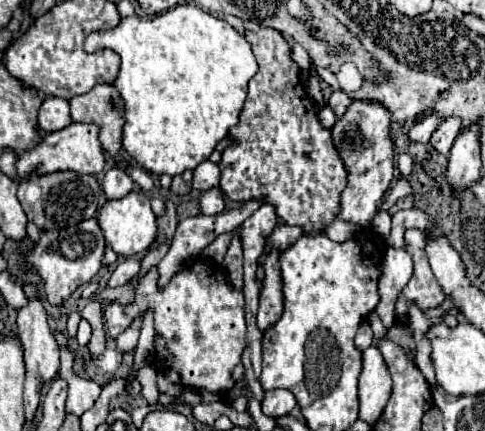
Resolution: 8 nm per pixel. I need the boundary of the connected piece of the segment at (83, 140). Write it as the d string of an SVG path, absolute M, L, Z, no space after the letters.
M72 123L60 131L48 133L42 137L38 145L34 145L30 151L18 155L16 159L16 181L24 181L32 175L46 175L56 171L76 171L76 173L100 173L104 169L104 155L102 145L98 141L98 127L86 125L86 123Z

